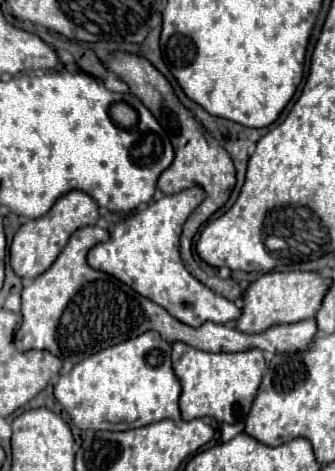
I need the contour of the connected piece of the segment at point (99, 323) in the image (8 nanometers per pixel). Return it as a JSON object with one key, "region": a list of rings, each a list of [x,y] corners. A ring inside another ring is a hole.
{"region":[[[96,225],[78,229],[72,233],[68,245],[58,255],[54,265],[36,277],[30,285],[22,291],[22,317],[24,323],[16,331],[16,349],[30,351],[30,349],[46,349],[60,357],[62,361],[80,363],[88,355],[94,355],[106,347],[118,345],[126,339],[138,337],[144,331],[158,331],[166,341],[182,341],[202,351],[246,351],[252,347],[266,349],[270,353],[290,353],[290,351],[306,351],[310,349],[314,335],[316,335],[316,319],[298,321],[292,325],[274,325],[264,333],[248,335],[235,327],[235,323],[218,324],[204,323],[202,327],[194,329],[178,319],[174,319],[166,309],[156,305],[154,301],[138,295],[128,285],[122,285],[118,279],[94,271],[86,263],[88,251],[100,243],[108,241],[110,233]]]}

